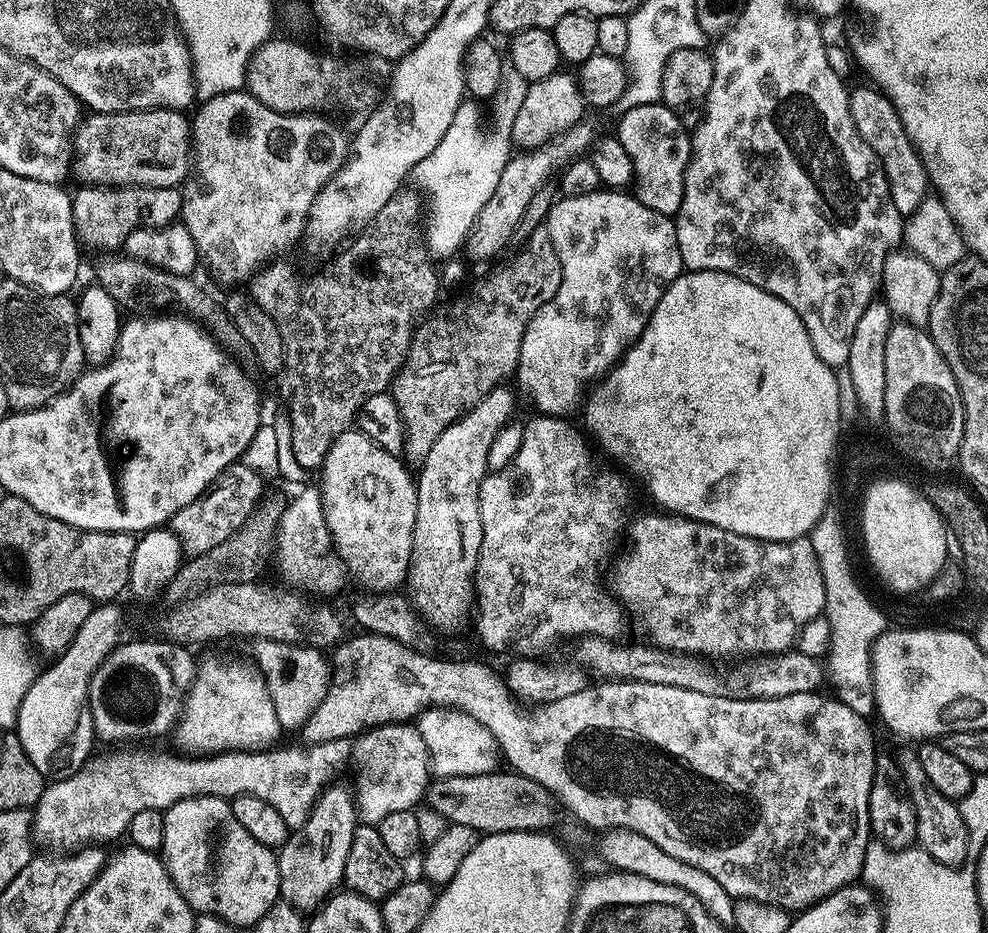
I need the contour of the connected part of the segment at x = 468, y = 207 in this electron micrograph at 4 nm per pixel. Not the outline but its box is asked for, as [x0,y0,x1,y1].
[414,71,529,262]

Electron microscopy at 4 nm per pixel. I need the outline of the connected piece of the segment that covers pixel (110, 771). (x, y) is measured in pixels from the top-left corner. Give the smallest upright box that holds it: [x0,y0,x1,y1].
[34,744,336,846]

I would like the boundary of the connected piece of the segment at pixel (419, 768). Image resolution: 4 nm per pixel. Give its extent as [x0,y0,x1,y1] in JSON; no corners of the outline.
[354,722,430,825]

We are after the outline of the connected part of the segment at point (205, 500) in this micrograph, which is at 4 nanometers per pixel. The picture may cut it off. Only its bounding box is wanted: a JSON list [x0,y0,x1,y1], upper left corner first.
[170,462,266,557]

